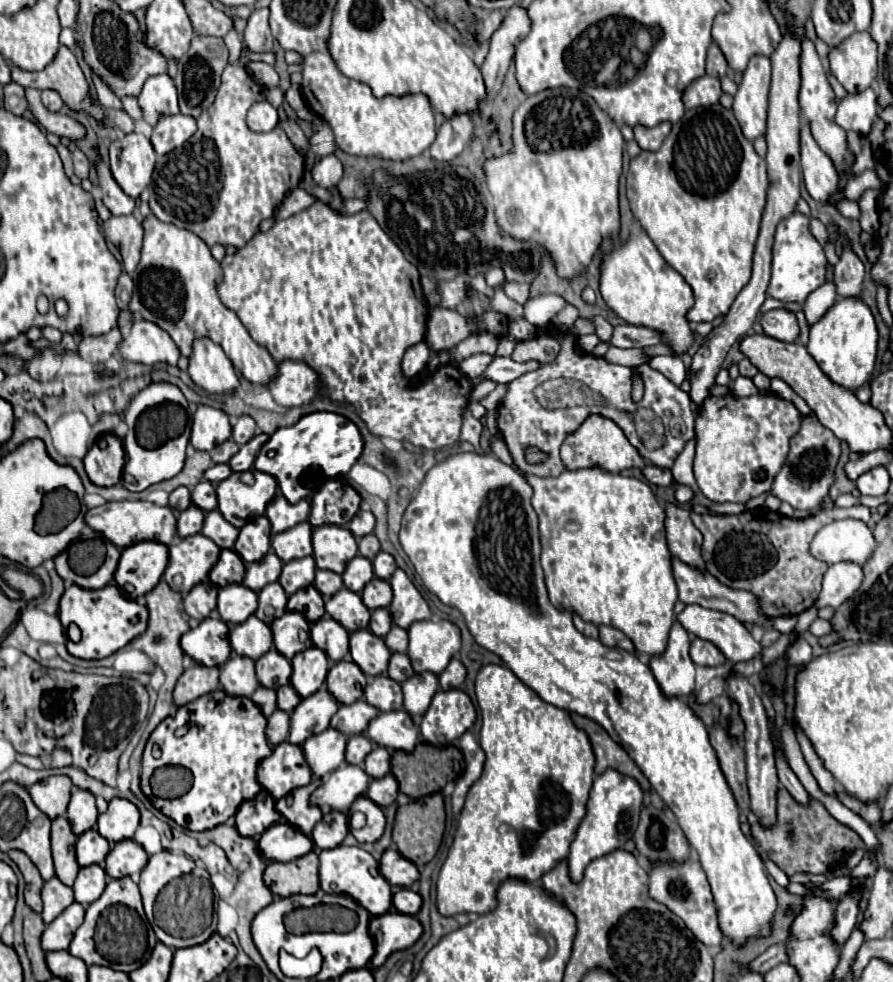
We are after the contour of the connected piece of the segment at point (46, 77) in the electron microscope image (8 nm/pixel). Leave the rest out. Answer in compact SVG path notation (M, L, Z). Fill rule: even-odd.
M61 45L53 61L37 73L11 65L11 79L23 87L55 89L71 109L83 109L97 119L105 117L103 109L89 99L87 81L77 63L77 57L65 45Z

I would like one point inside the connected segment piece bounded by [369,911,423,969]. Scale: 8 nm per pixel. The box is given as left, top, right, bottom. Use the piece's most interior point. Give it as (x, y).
(392, 931)

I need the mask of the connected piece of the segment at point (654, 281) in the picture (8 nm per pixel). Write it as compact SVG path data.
M647 233L631 235L629 241L609 251L601 265L601 295L611 311L629 325L641 325L661 333L663 343L683 355L695 341L687 311L693 307L693 293L685 279L663 259Z

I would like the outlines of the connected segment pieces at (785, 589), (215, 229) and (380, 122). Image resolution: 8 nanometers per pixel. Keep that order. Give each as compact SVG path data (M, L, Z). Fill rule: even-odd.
M863 505L849 509L835 507L805 519L791 519L777 511L769 511L767 507L757 507L739 515L691 513L693 525L703 535L701 551L705 569L727 587L755 593L767 617L799 615L817 601L823 575L829 567L809 553L809 543L817 531L837 519L859 519L867 523L869 517L869 507Z
M235 63L225 67L217 99L211 109L205 109L197 119L195 135L183 145L183 149L175 149L157 159L153 181L149 183L147 191L149 207L159 221L167 221L197 233L209 247L215 243L243 247L259 231L261 221L277 211L285 195L299 185L305 171L305 159L279 125L266 134L253 133L247 127L245 115L249 105L263 99L265 89L253 81L243 65Z
M311 53L305 57L301 91L313 113L331 127L335 143L345 153L403 161L421 155L435 141L435 113L427 95L409 93L377 99L365 83L345 77L329 53Z

